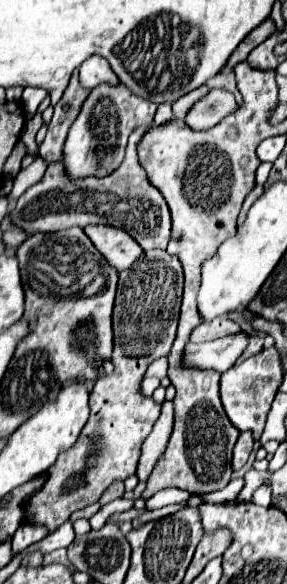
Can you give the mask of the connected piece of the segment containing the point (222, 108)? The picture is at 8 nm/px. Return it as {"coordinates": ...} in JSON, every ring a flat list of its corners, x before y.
{"coordinates":[[211,90,189,110,185,122,195,130,205,130,219,124,225,116,233,114,237,108,239,106,229,90]]}

